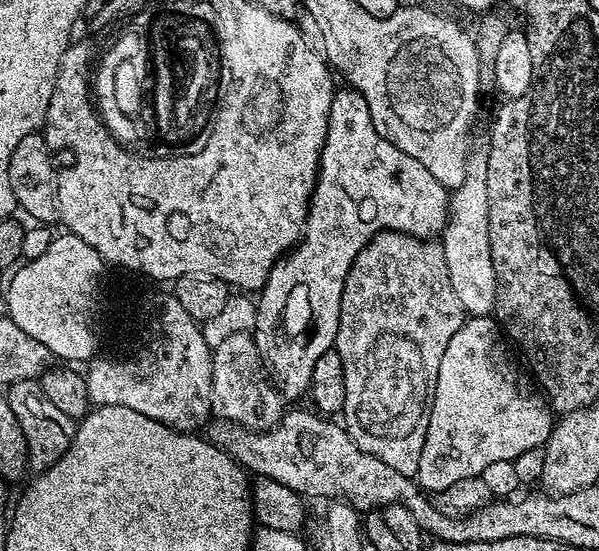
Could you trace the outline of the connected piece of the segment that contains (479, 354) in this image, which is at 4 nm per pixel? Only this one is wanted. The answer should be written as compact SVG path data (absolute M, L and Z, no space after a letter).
M492 316L469 317L459 331L451 335L451 343L447 343L447 351L443 351L443 359L439 362L431 419L427 423L423 455L419 455L419 471L415 478L426 494L436 495L447 487L455 487L455 483L463 479L480 477L483 467L490 463L513 462L516 457L523 455L523 451L542 448L551 435L555 424L554 414L544 396L531 384L530 378L525 378L513 366L508 348L510 346L503 336L503 330Z

